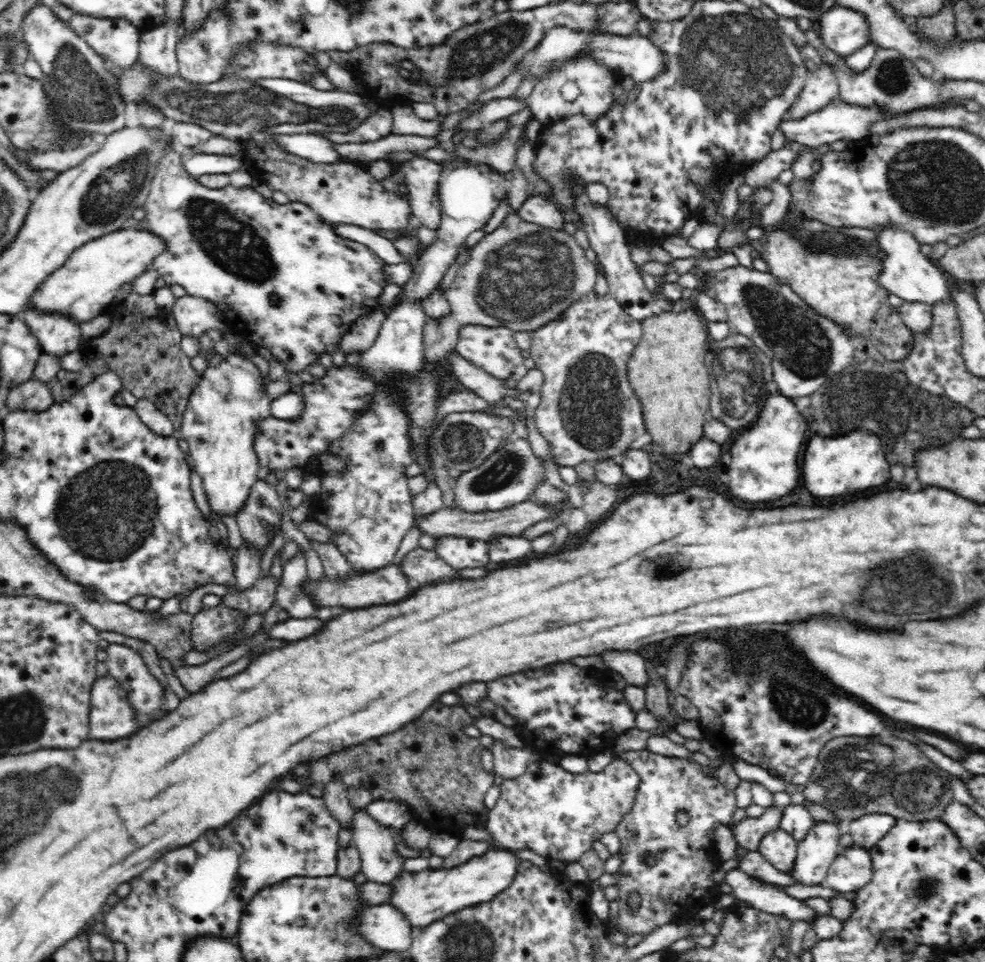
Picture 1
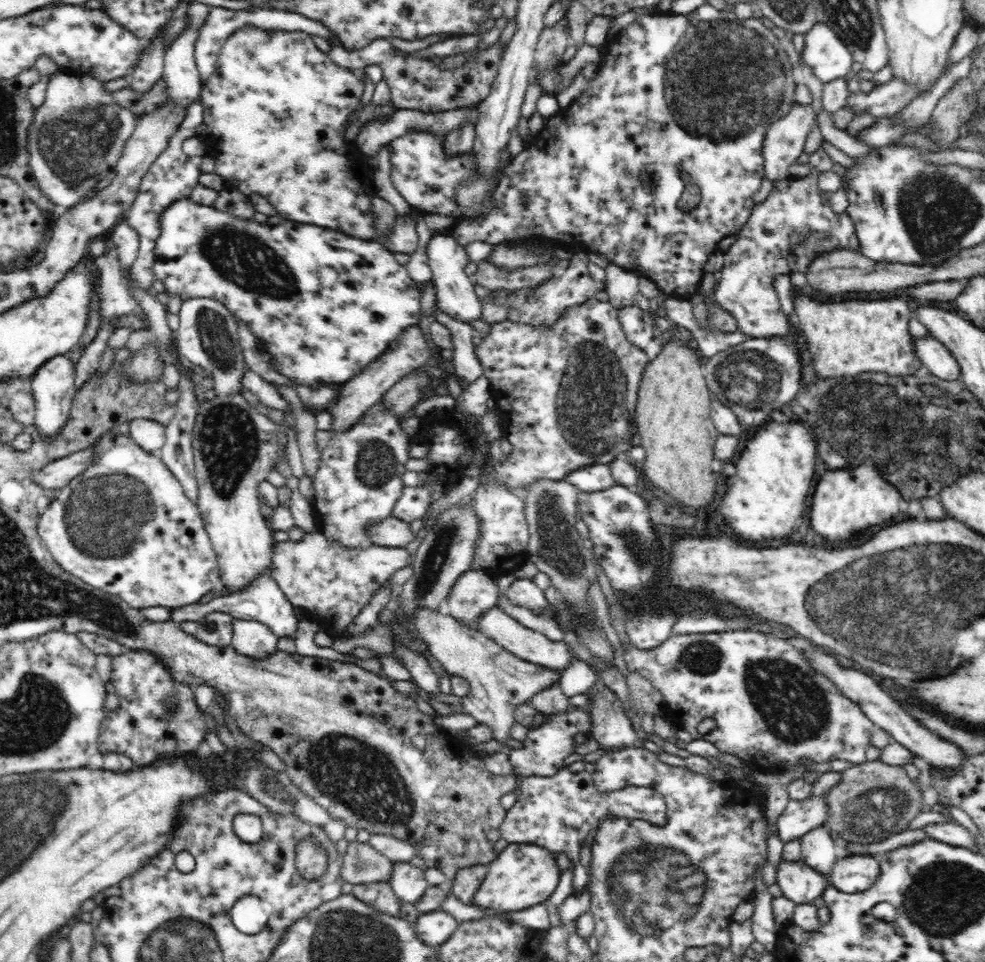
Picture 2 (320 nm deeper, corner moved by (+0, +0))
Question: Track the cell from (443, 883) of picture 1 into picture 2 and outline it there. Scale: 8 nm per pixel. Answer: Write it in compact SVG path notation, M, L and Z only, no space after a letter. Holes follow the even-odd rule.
M508 844L507 848L488 864L488 874L476 890L472 906L492 909L498 913L510 913L546 902L560 882L561 870L556 864L556 854L546 848L534 844Z

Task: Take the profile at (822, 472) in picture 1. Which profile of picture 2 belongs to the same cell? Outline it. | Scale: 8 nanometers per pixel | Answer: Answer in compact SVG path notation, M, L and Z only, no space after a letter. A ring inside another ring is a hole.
M869 459L864 460L864 464L860 464L858 468L846 469L836 468L824 469L818 473L820 482L814 486L814 500L812 500L812 512L810 512L810 520L812 520L812 528L828 542L836 544L836 542L846 542L850 538L860 536L862 532L866 532L872 526L884 526L884 522L890 522L898 515L900 510L904 509L904 500L900 493L878 472L875 464Z

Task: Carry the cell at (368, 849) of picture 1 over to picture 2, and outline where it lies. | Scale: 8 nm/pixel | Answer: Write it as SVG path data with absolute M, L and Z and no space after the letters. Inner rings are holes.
M397 861L392 864L392 876L388 883L396 896L403 902L416 905L424 896L428 882L424 879L424 871L409 862Z

